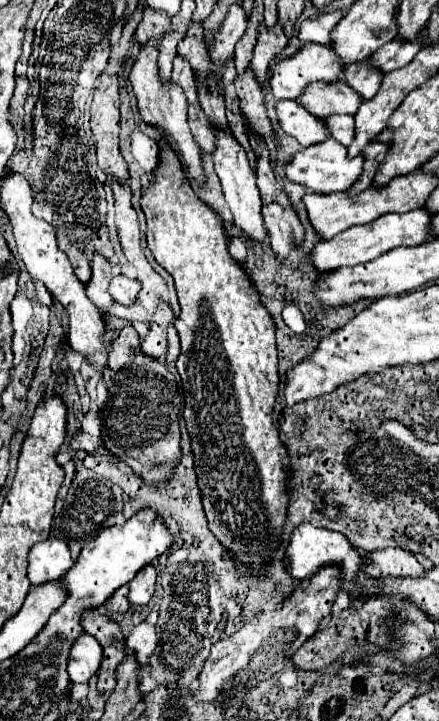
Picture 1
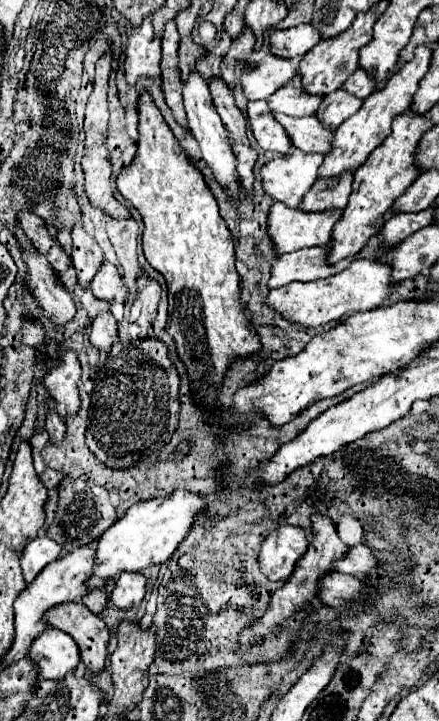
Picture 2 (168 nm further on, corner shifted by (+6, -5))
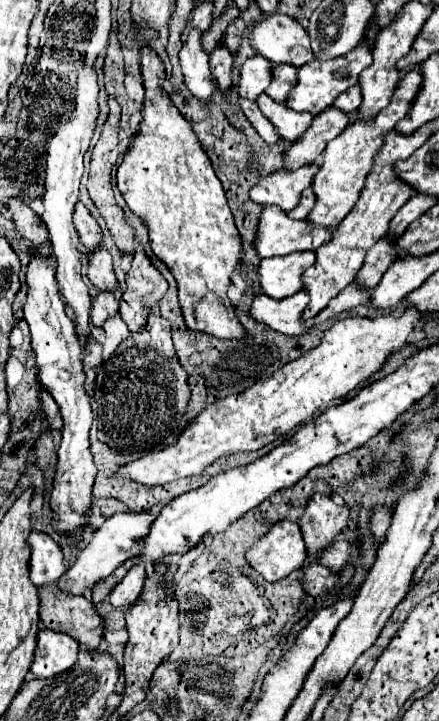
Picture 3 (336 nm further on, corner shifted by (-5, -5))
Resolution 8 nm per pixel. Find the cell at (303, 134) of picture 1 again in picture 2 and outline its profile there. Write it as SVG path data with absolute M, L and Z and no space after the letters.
M265 100L247 102L247 116L253 136L263 150L273 150L281 154L287 154L291 150L289 138L285 138L285 130L281 130L281 126L273 122L271 110Z

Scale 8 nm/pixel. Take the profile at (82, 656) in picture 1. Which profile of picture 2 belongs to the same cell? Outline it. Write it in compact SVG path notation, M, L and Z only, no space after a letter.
M45 628L29 646L29 660L37 664L41 678L59 680L77 668L79 648L69 634L57 628Z

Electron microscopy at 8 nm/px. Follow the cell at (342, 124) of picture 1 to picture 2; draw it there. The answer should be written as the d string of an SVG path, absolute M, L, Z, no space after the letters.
M273 112L273 118L285 128L291 144L303 152L329 152L333 130L325 130L315 116L287 116Z

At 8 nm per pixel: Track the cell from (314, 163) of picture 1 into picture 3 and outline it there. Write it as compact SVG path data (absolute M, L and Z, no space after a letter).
M302 166L300 170L278 170L268 176L264 176L252 190L250 198L254 202L260 202L264 206L276 204L284 212L298 206L302 192L312 186L312 176L316 176L316 170L320 166Z

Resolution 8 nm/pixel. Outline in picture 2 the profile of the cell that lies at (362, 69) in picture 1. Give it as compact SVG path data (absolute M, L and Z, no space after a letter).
M337 90L337 94L329 94L329 98L323 98L315 116L325 128L335 130L343 120L347 120L353 112L357 112L359 106L361 106L359 98L347 94L345 90Z

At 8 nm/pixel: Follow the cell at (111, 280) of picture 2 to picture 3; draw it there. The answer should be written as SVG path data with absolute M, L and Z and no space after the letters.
M98 248L94 254L88 256L88 260L90 260L90 266L88 266L90 282L100 290L110 290L114 294L118 290L118 278L114 274L112 256L108 254L108 250Z

